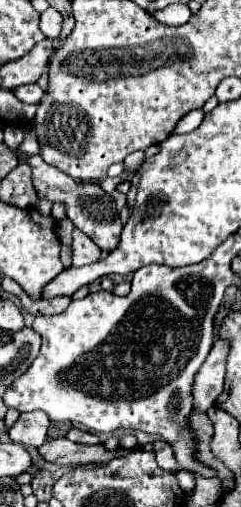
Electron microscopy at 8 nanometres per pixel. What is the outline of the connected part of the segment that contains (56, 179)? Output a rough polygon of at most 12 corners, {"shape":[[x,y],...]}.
{"shape":[[41,156],[39,198],[65,202],[67,216],[103,252],[117,248],[123,222],[111,194],[79,184]]}

